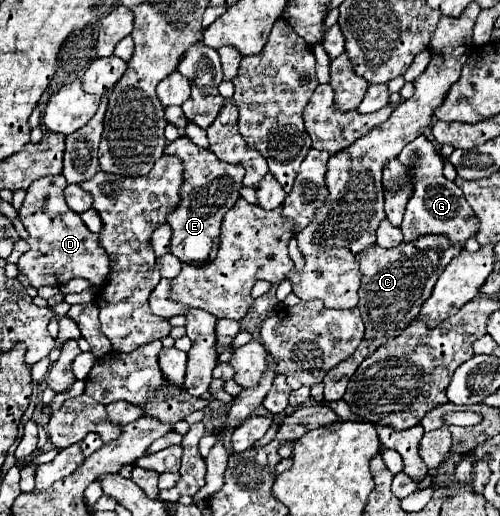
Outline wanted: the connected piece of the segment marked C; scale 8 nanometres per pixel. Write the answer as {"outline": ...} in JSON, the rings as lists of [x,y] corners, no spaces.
{"outline":[[[426,235],[410,243],[402,241],[402,245],[396,245],[390,249],[382,249],[380,245],[374,243],[362,253],[358,253],[358,265],[362,271],[358,309],[366,325],[366,335],[362,339],[362,345],[358,345],[358,349],[354,351],[350,359],[342,361],[342,365],[336,365],[330,373],[326,373],[324,377],[324,399],[326,401],[342,399],[346,393],[346,385],[350,377],[354,375],[354,371],[358,369],[358,365],[362,363],[362,359],[374,353],[386,341],[400,335],[414,321],[422,303],[426,301],[426,297],[430,297],[430,291],[436,279],[440,277],[444,267],[450,263],[450,259],[460,255],[460,251],[462,249],[450,243],[448,237]]]}

